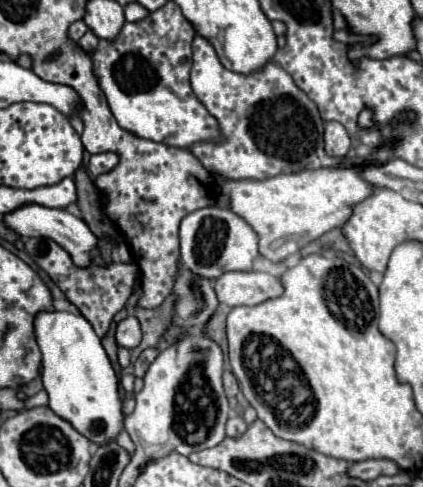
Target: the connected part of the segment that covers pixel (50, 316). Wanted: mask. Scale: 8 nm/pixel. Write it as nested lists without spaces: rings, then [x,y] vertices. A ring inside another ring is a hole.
[[[54,310],[54,312],[40,312],[34,320],[34,328],[36,328],[38,346],[42,352],[42,382],[44,382],[44,390],[48,392],[50,410],[58,414],[62,420],[70,422],[74,430],[78,430],[82,436],[86,436],[92,442],[92,448],[98,448],[110,440],[116,440],[118,434],[124,430],[122,422],[126,414],[122,410],[122,400],[118,396],[118,378],[90,322],[84,316],[74,316],[68,312]]]

